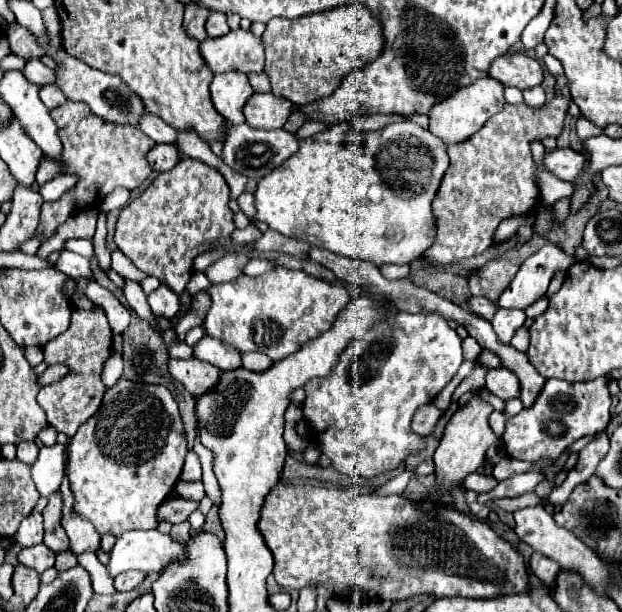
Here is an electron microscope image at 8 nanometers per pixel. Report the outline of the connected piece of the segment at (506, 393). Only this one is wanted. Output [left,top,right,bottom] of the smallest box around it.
[487,367,519,399]

